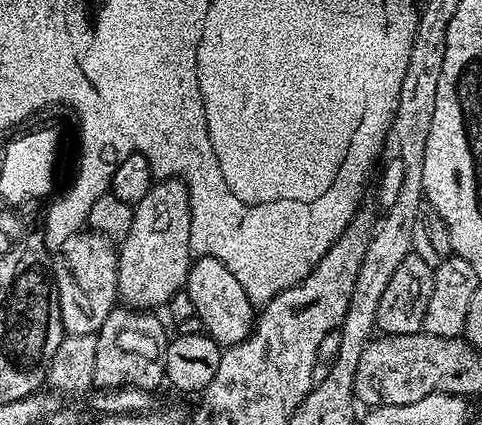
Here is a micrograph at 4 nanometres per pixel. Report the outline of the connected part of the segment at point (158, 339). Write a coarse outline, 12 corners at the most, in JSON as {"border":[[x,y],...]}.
{"border":[[114,307],[97,330],[94,386],[156,391],[165,325]]}

